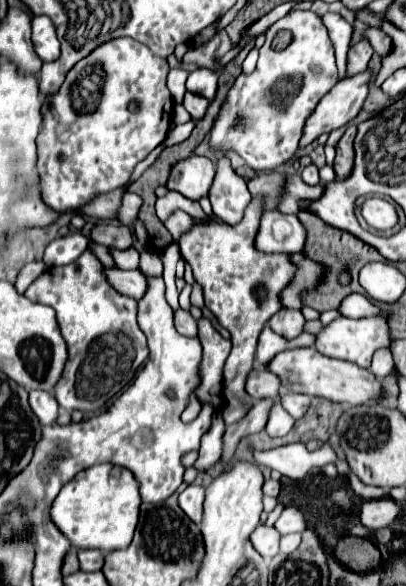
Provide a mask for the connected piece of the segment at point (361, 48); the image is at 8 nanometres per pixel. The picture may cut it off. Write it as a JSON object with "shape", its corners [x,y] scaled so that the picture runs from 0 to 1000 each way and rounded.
{"shape":[[[889,68],[889,72],[869,75],[860,85],[860,116],[855,116],[860,130],[894,123],[904,116],[904,106],[914,96],[919,96],[919,82],[914,82],[909,68]]]}

